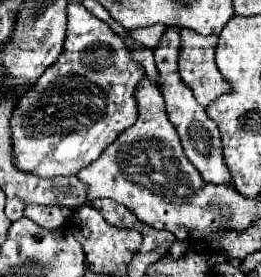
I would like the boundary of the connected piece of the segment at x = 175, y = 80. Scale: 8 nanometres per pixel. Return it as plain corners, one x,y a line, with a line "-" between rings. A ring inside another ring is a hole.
167,27
165,33
163,33
163,39
153,49
155,65
157,65
157,71
159,71
159,89
161,89
163,99
165,99
167,117
169,117
169,121
173,123
173,127
177,129
177,133
181,137
181,145
185,149
187,159
195,165
195,169
201,173
201,177
207,183
229,185
231,183
231,175
227,171
227,165
223,163
219,129
217,129
215,121
207,117
205,109
197,103
197,99
193,97
191,89
181,81
181,75
179,75
179,67
177,67
177,59
179,59
179,51
181,51
181,37
179,37
179,33
181,33
179,27

